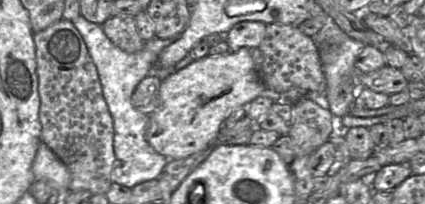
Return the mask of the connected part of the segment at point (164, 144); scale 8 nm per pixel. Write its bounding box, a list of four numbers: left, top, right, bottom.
[146,47,265,160]

